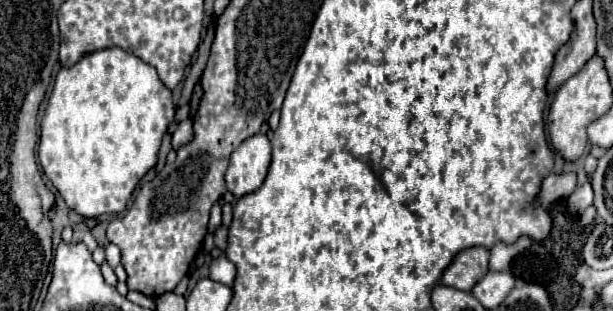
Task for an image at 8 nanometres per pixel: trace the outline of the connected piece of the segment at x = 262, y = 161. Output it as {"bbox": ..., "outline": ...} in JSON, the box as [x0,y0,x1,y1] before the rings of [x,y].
{"bbox":[225,133,271,199],"outline":[[[257,133],[255,137],[249,137],[231,155],[231,163],[225,173],[227,189],[237,199],[243,195],[255,193],[265,181],[269,163],[271,163],[269,139],[261,133]]]}

